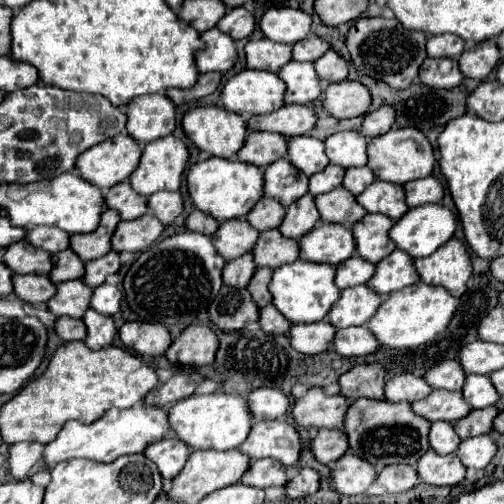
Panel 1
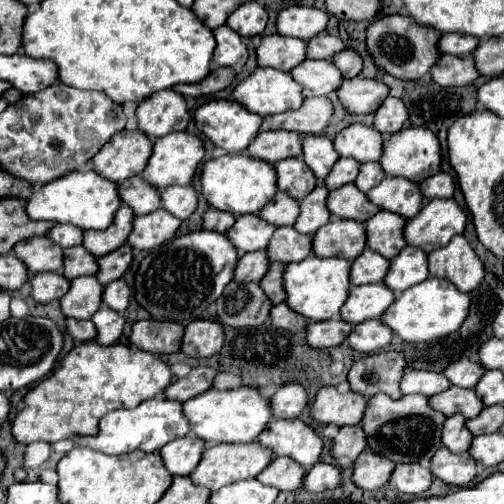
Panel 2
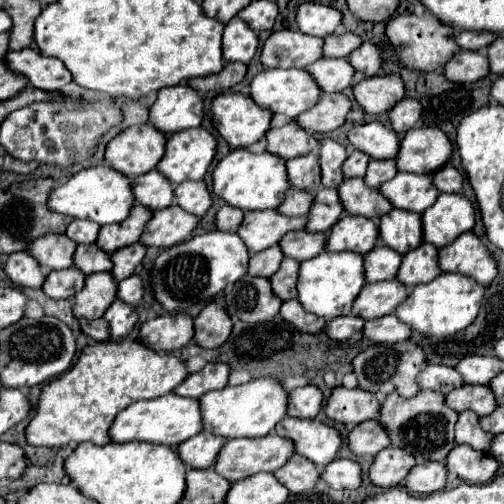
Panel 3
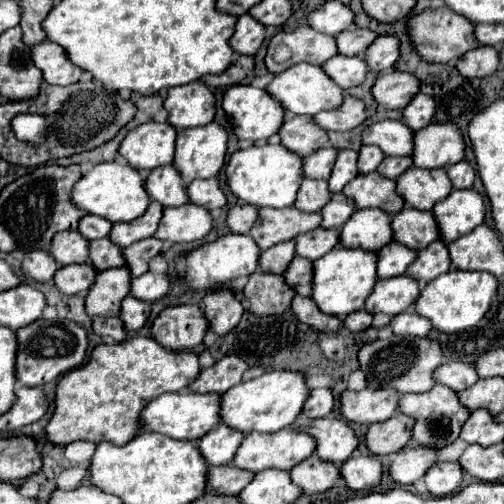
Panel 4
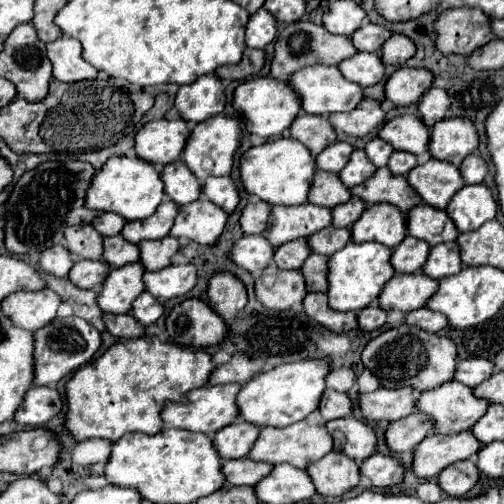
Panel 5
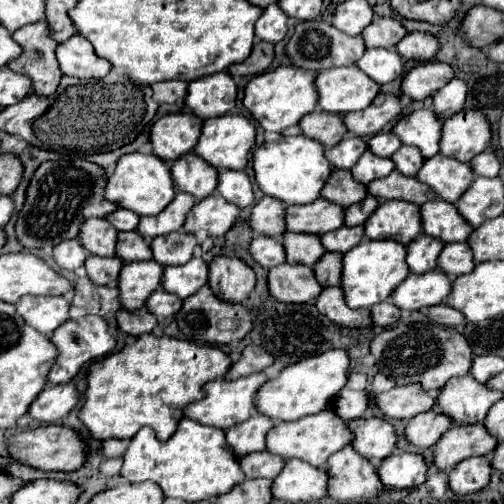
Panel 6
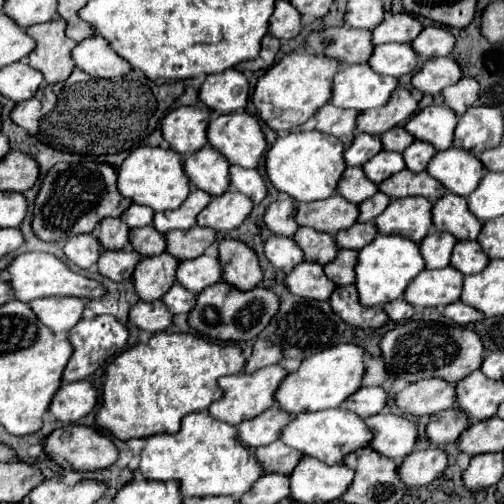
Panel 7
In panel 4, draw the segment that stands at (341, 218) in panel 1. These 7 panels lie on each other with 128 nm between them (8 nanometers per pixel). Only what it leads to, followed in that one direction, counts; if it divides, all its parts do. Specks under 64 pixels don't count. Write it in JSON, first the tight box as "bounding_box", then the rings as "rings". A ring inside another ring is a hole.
{"bounding_box":[342,172,404,214],"rings":[[[378,172],[356,176],[342,192],[354,200],[356,208],[376,206],[388,214],[396,214],[404,208],[404,200],[396,194],[396,180],[388,180]]]}

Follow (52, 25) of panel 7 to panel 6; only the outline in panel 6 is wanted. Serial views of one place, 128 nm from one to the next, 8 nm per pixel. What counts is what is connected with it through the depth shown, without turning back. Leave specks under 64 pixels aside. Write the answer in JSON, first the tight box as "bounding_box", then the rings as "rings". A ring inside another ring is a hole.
{"bounding_box":[8,22,60,96],"rings":[[[46,22],[26,24],[24,28],[16,30],[14,40],[24,48],[24,54],[14,58],[8,68],[26,76],[32,76],[32,92],[38,96],[50,96],[56,92],[60,78],[56,48],[58,42],[50,38],[50,28]]]}

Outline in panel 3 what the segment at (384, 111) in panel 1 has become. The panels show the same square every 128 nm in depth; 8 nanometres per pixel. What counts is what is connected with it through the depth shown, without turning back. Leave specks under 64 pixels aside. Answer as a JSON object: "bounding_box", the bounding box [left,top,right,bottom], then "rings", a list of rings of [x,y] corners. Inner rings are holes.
{"bounding_box":[390,98,420,136],"rings":[[[404,98],[390,110],[390,126],[404,136],[410,128],[414,128],[420,122],[420,102],[414,98]]]}

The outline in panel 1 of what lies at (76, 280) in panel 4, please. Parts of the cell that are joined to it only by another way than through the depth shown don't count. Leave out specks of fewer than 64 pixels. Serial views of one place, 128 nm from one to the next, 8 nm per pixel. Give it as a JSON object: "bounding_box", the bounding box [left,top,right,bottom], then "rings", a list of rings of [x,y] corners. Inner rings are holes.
{"bounding_box":[14,274,56,304],"rings":[[[16,274],[14,294],[30,304],[44,304],[56,294],[56,284],[42,274]]]}

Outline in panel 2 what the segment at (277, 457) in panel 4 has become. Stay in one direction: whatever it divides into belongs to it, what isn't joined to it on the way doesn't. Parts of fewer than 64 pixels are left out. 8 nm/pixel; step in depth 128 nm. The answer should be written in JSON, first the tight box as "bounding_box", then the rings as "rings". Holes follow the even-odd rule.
{"bounding_box":[190,442,274,492],"rings":[[[258,442],[216,444],[216,446],[204,450],[204,456],[202,456],[200,464],[196,466],[196,470],[190,474],[190,478],[192,478],[192,482],[196,486],[204,486],[204,488],[216,492],[218,488],[222,488],[226,484],[258,476],[258,472],[262,472],[272,460],[274,460],[274,452],[270,448],[266,448],[266,446],[260,446]]]}

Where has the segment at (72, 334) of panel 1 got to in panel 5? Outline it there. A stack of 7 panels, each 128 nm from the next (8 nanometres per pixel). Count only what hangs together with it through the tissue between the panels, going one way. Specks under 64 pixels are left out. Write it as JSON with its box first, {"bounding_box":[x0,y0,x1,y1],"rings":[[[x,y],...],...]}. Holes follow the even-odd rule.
{"bounding_box":[104,314,144,340],"rings":[[[104,314],[104,324],[106,324],[106,330],[118,336],[120,340],[140,338],[144,334],[144,326],[132,314],[122,314],[122,316]]]}

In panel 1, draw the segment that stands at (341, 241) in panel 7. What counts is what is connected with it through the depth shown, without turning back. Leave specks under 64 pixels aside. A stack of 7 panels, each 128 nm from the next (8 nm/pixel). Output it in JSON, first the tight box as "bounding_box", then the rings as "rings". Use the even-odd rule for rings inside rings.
{"bounding_box":[252,230,298,268],"rings":[[[268,230],[260,234],[260,240],[254,246],[252,254],[258,268],[278,268],[298,260],[298,240],[282,236],[280,230]]]}

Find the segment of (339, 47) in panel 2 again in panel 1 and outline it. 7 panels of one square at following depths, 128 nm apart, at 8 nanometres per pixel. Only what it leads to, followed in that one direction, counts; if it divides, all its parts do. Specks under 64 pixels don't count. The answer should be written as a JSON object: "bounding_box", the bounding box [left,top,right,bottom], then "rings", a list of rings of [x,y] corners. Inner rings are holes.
{"bounding_box":[292,36,330,62],"rings":[[[308,36],[300,42],[294,44],[294,54],[292,54],[292,60],[298,60],[298,62],[314,62],[318,60],[320,56],[324,56],[324,52],[330,50],[330,42],[326,42],[324,38],[318,38],[318,36]]]}

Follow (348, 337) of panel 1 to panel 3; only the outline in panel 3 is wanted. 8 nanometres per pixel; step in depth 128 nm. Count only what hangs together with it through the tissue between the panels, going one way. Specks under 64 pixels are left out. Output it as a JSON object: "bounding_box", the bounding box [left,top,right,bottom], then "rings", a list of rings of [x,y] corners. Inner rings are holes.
{"bounding_box":[364,314,412,344],"rings":[[[388,314],[374,322],[366,322],[364,336],[370,338],[370,342],[374,342],[374,344],[384,344],[384,342],[396,344],[396,342],[408,340],[412,336],[412,328],[408,328],[408,324],[400,322],[394,314]]]}

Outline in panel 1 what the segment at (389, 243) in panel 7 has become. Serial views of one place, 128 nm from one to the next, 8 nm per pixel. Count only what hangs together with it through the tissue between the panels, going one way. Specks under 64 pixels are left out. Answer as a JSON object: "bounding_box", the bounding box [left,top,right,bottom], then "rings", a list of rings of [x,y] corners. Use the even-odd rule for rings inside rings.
{"bounding_box":[270,260,340,322],"rings":[[[296,260],[292,264],[280,266],[274,270],[272,282],[270,282],[270,292],[274,296],[272,304],[292,322],[318,322],[322,320],[332,304],[338,300],[340,290],[334,284],[336,268],[332,264],[318,264],[318,262],[308,262],[308,260]]]}

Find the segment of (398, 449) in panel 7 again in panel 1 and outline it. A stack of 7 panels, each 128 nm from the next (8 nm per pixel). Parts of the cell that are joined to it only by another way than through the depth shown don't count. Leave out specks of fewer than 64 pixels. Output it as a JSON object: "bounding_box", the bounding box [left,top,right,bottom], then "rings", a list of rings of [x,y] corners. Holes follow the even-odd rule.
{"bounding_box":[240,420,302,466],"rings":[[[284,420],[256,422],[250,430],[250,436],[240,446],[240,450],[256,458],[274,458],[284,466],[294,466],[300,460],[302,444],[296,428]]]}

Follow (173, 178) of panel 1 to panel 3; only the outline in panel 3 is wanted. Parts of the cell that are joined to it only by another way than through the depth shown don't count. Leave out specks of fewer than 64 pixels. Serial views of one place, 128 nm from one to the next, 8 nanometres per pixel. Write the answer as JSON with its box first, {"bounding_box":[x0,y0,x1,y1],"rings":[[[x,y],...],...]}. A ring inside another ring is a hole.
{"bounding_box":[156,126,216,184],"rings":[[[202,126],[168,136],[166,154],[156,166],[172,184],[204,180],[216,156],[216,138]]]}

